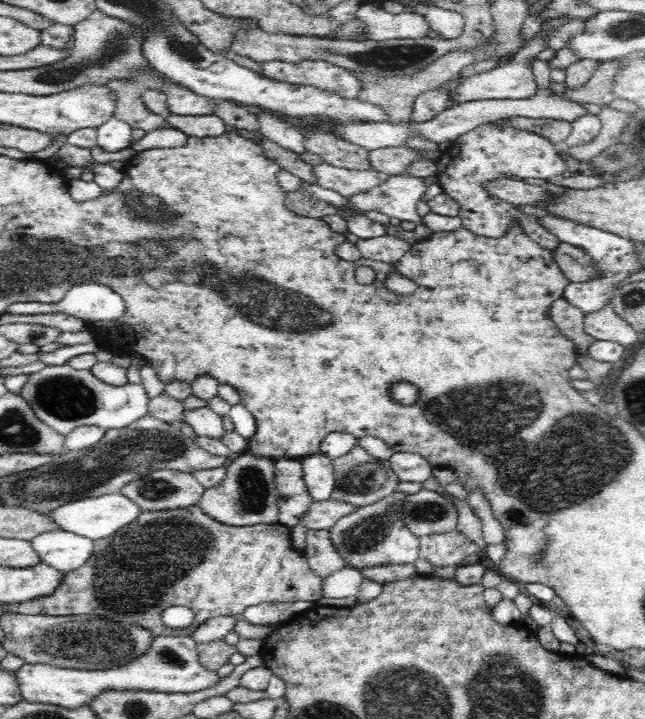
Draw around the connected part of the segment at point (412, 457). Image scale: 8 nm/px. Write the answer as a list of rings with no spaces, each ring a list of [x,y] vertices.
[[[393,452],[390,456],[392,470],[402,482],[424,482],[433,476],[433,466],[419,454]]]

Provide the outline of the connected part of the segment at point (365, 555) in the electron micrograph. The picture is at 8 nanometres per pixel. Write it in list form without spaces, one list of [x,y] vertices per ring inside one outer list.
[[[394,492],[368,506],[358,507],[329,528],[330,539],[348,567],[370,568],[380,564],[412,564],[419,557],[420,538],[405,527],[401,513],[406,494]]]

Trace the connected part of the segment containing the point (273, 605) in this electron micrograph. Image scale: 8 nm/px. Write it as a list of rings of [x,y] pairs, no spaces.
[[[312,600],[308,602],[262,602],[256,606],[248,606],[243,615],[250,624],[270,624],[275,627],[287,624],[298,613],[317,607],[316,602]]]

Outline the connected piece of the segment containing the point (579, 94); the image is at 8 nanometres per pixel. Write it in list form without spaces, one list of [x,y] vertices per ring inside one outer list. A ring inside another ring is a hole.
[[[618,60],[600,61],[596,66],[596,71],[584,85],[576,86],[576,88],[567,88],[562,94],[564,98],[572,101],[587,102],[597,105],[609,105],[616,100],[611,93],[612,79],[619,71]]]

